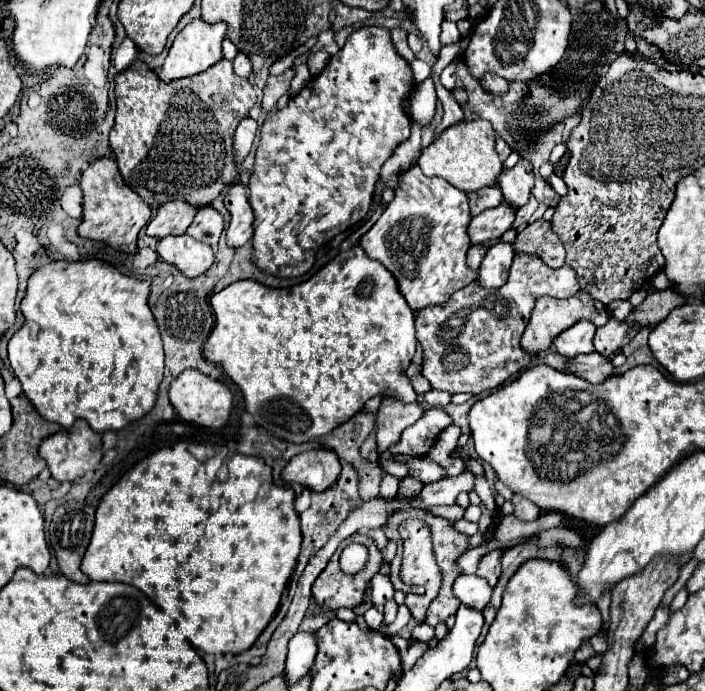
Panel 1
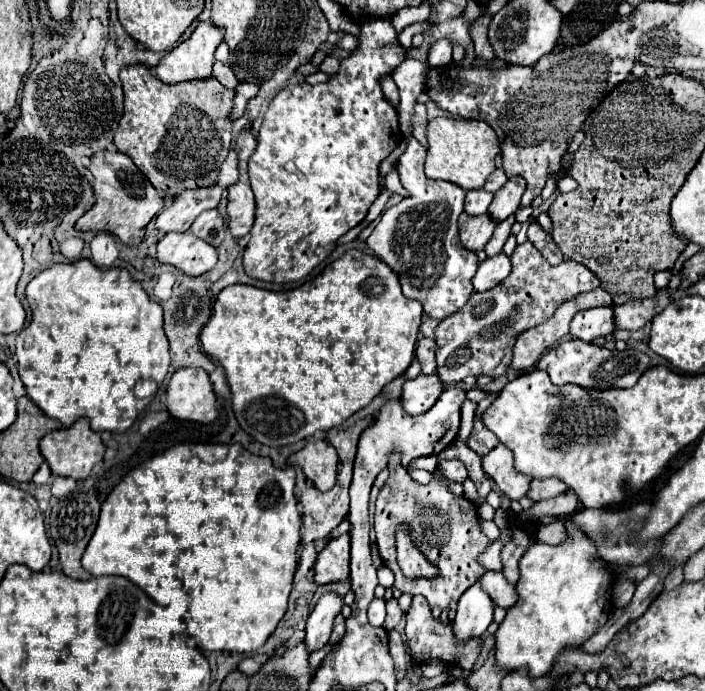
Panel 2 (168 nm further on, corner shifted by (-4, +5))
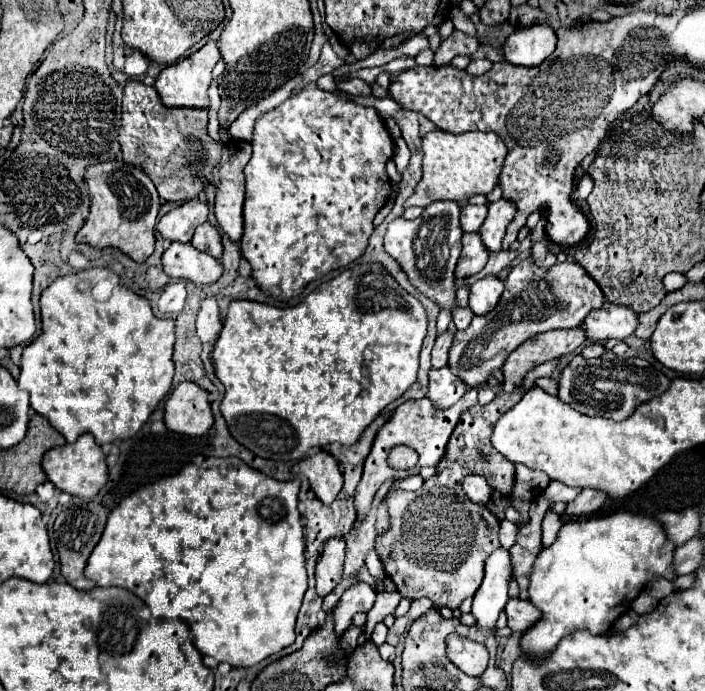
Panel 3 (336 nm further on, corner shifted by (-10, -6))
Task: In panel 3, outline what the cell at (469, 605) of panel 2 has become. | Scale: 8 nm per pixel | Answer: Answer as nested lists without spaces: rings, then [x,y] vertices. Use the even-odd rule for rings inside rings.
[[[506,548],[494,550],[484,568],[484,580],[474,594],[472,614],[478,620],[478,626],[482,628],[496,628],[498,614],[504,610],[508,602],[508,584],[512,580],[512,562]]]

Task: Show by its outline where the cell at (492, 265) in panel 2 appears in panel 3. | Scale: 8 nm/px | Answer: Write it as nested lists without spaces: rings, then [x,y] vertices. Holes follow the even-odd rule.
[[[486,276],[470,286],[470,300],[468,308],[474,316],[486,316],[500,300],[504,282],[496,276]]]

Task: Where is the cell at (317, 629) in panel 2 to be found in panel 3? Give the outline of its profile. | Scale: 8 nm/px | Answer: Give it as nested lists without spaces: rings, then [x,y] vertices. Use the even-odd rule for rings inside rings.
[[[356,582],[354,586],[350,586],[334,608],[336,632],[344,634],[344,630],[348,630],[352,624],[352,616],[356,612],[368,612],[372,608],[374,600],[376,600],[376,592],[368,584]]]

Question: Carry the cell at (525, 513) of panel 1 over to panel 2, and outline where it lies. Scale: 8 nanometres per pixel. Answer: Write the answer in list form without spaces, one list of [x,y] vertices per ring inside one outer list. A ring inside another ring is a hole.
[[[548,479],[548,481],[532,481],[530,483],[530,489],[528,489],[528,497],[536,503],[536,501],[542,501],[542,499],[550,499],[550,497],[556,497],[560,493],[566,491],[566,485],[562,481],[556,481],[556,479]]]

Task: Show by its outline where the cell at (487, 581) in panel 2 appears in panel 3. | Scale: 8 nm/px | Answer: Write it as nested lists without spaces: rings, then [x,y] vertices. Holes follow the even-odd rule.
[[[508,600],[504,610],[508,614],[508,628],[520,634],[532,628],[542,618],[542,612],[528,600]]]

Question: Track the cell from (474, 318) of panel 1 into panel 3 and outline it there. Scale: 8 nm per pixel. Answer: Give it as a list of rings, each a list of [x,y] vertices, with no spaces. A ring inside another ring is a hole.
[[[568,256],[566,262],[552,268],[538,268],[532,258],[526,258],[510,270],[498,306],[486,316],[474,316],[466,330],[456,332],[448,366],[468,386],[478,386],[488,380],[492,370],[502,368],[508,354],[528,338],[548,330],[582,326],[584,318],[602,304],[600,286],[574,258]]]

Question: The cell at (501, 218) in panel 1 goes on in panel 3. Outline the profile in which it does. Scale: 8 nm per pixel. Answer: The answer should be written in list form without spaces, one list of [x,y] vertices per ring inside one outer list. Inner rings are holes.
[[[464,234],[462,236],[462,252],[456,264],[456,278],[468,278],[478,274],[488,262],[488,252],[482,248],[478,234]]]

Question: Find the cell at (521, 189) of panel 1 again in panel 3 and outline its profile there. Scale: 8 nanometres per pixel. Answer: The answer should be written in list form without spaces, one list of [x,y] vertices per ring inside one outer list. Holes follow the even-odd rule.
[[[496,200],[488,206],[486,222],[480,228],[480,238],[488,252],[502,250],[502,238],[512,216],[514,216],[514,204],[510,204],[508,200]]]

